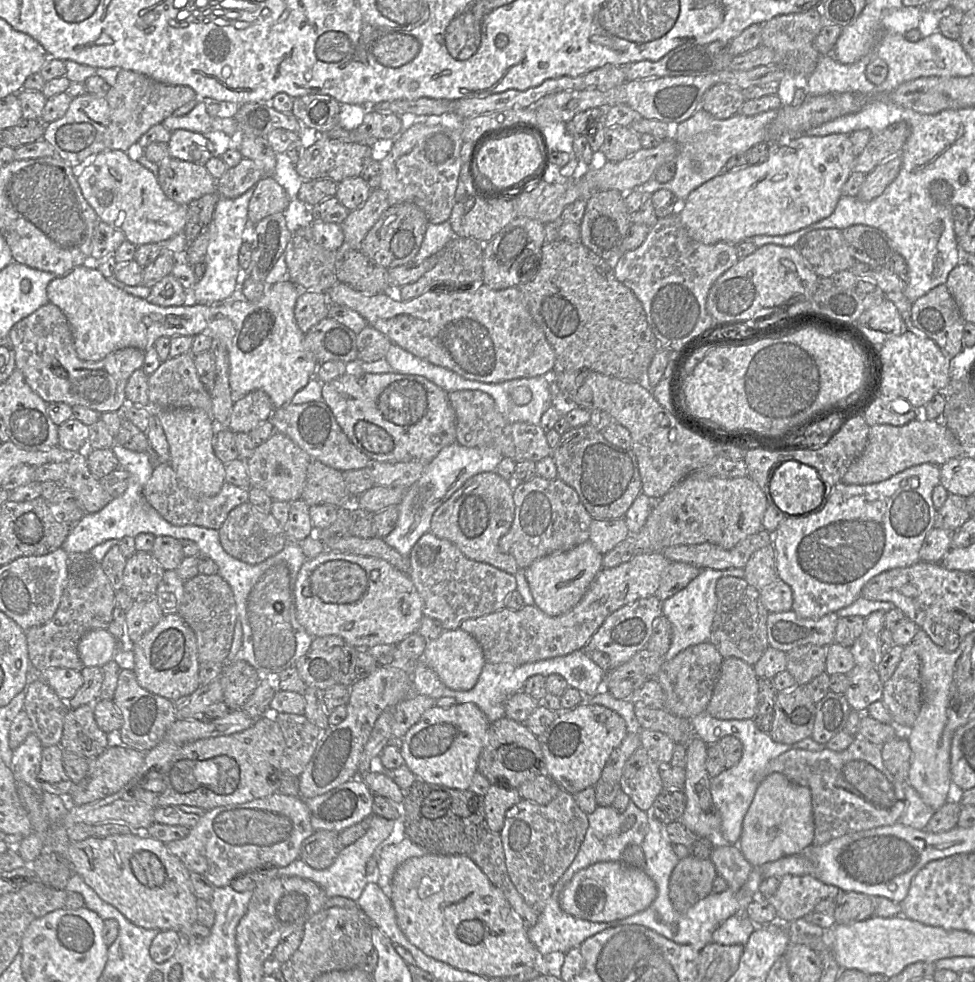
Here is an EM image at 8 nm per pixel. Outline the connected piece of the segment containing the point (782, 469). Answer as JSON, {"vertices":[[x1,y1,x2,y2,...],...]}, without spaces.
{"vertices":[[795,460,781,463,770,480,770,494,785,514,815,510,824,499,824,483,817,470]]}

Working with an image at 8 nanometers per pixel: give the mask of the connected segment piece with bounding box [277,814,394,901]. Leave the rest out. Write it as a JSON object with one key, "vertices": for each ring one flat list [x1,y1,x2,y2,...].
{"vertices":[[375,814,367,818,369,818,369,826,366,833,354,843,343,847,334,863,327,869,314,869,305,861,298,858,287,866,278,868,277,876,295,876,308,879,322,887,328,898,333,896,340,896,357,901,361,896,365,886,369,882,369,876,366,872,367,862,373,856,378,845,380,845,386,838,389,837,394,828,393,820,383,818]]}

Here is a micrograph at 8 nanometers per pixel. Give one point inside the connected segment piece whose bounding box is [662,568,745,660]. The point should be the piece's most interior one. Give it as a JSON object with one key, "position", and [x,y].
{"position":[691,611]}

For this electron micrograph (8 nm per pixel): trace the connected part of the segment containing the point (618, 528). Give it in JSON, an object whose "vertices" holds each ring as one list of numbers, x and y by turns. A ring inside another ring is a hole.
{"vertices":[[623,518,593,519,590,525,589,541,603,555,625,540,630,534]]}

